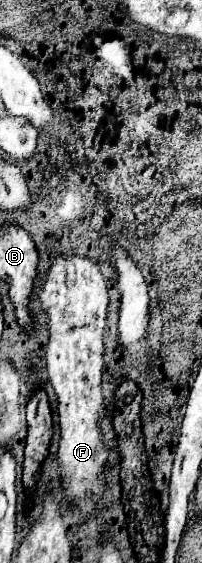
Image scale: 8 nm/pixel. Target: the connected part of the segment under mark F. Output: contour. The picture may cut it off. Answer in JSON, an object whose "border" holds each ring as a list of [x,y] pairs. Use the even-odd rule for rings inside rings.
{"border":[[[55,256],[49,264],[39,302],[47,314],[49,342],[47,342],[47,372],[57,392],[59,410],[59,462],[67,496],[79,506],[81,516],[89,516],[103,492],[103,466],[107,464],[107,450],[103,448],[103,434],[97,420],[103,416],[101,372],[103,372],[103,338],[107,314],[107,286],[97,264],[87,256]]]}

